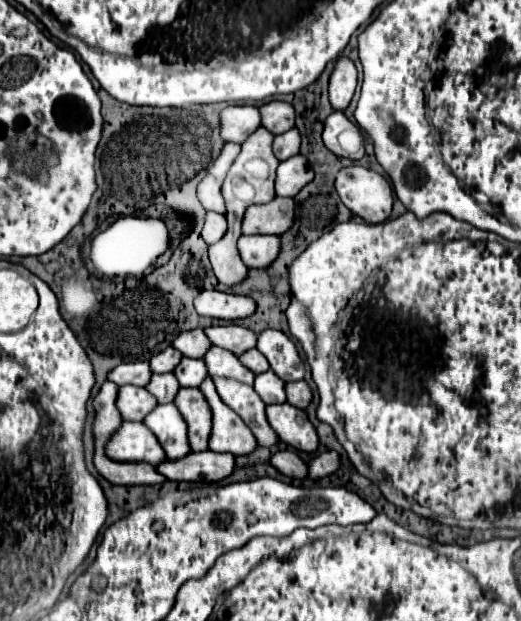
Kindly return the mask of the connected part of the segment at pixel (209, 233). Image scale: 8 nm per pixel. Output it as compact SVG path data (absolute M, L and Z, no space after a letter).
M208 211L206 219L204 219L204 227L202 227L202 239L210 245L210 243L218 241L224 233L226 233L226 217L220 213Z

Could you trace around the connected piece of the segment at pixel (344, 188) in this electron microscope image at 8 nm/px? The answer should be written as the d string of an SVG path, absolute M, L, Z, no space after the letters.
M362 165L342 167L336 175L340 201L368 223L382 223L392 211L392 187L388 181Z

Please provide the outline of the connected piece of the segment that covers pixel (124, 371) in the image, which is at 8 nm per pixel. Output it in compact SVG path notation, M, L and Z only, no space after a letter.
M136 361L136 363L122 363L118 367L114 367L110 373L108 373L108 381L116 383L116 385L140 385L144 387L152 377L152 371L150 371L150 365L148 361Z

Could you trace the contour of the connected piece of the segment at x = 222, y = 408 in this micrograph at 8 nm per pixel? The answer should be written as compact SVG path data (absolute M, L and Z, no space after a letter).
M206 377L206 381L202 381L198 389L204 393L212 411L212 433L208 439L208 449L232 455L252 453L256 449L256 439L252 431L246 429L244 421L228 405L222 403L212 379Z

